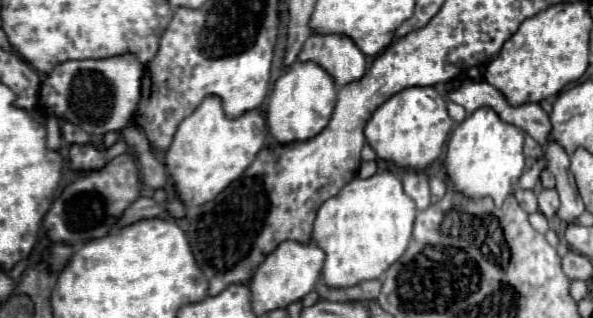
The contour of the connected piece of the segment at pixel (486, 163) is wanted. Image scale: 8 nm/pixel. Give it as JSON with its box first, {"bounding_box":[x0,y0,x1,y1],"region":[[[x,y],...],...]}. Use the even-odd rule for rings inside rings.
{"bounding_box":[444,107,526,207],"region":[[[482,107],[468,115],[450,135],[446,147],[444,171],[454,191],[464,193],[466,197],[492,197],[496,207],[504,203],[508,195],[518,187],[518,179],[526,167],[526,159],[522,153],[524,131],[504,123],[492,109]]]}

